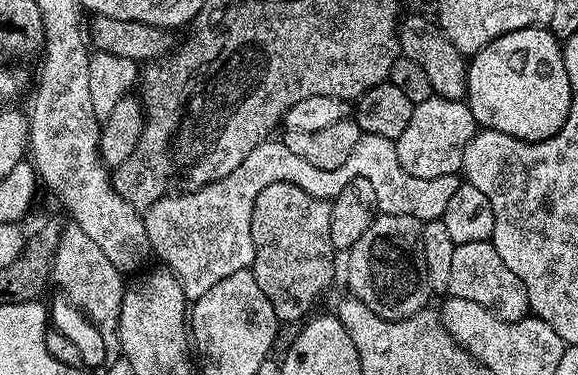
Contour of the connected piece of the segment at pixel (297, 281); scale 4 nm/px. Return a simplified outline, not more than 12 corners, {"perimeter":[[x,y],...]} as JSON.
{"perimeter":[[287,181],[252,207],[252,272],[279,322],[334,281],[329,200]]}

